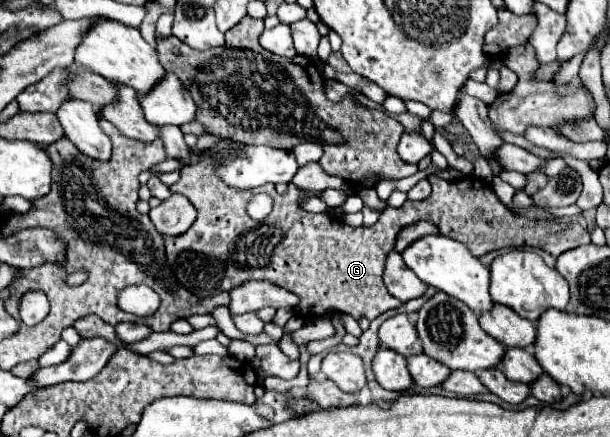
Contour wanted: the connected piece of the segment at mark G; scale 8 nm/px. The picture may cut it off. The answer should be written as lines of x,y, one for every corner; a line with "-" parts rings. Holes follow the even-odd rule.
221,149
211,157
205,157
197,165
181,169
181,179
171,189
185,195
197,209
197,221
191,229
175,239
165,237
167,263
175,271
183,287
195,291
199,297
211,297
249,279
271,281
295,295
301,303
295,307
297,315
323,317
331,311
347,313
355,321
367,317
373,321
389,309
397,309
401,303
387,295
383,285
383,269
387,255
395,249
397,233
413,223
431,221
439,227
439,233
451,237
469,247
475,257
503,249
503,247
539,247
559,257
561,253
587,245
589,233
579,223
559,223
549,219
525,219
511,213
493,189
475,175
467,179
445,181
431,175
433,193
423,201
405,201
403,207
387,207
379,221
371,227
351,227
331,213
315,215
301,209
303,197
319,197
320,192
301,191
293,183
285,195
279,195
271,183
259,189
235,189
223,183
215,173
215,165
225,159
239,157
233,149
-
255,193
269,193
273,197
273,211
265,221
253,221
245,205

